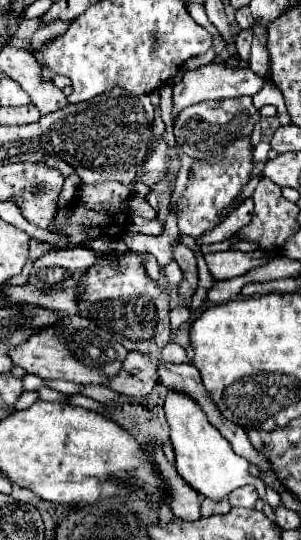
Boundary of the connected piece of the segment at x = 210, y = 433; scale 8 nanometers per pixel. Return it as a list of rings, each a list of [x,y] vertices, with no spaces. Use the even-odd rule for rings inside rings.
[[[168,389],[168,395],[164,399],[164,413],[166,413],[168,425],[170,425],[170,441],[172,441],[174,453],[176,453],[176,469],[188,485],[192,485],[198,493],[202,493],[214,501],[228,497],[236,487],[253,485],[258,491],[259,498],[265,502],[262,512],[274,522],[272,508],[267,503],[264,483],[250,477],[248,461],[234,453],[234,449],[230,447],[230,441],[226,441],[222,437],[222,433],[214,425],[210,425],[208,417],[202,413],[200,405],[194,399],[190,399],[188,395],[184,395],[180,391]]]

